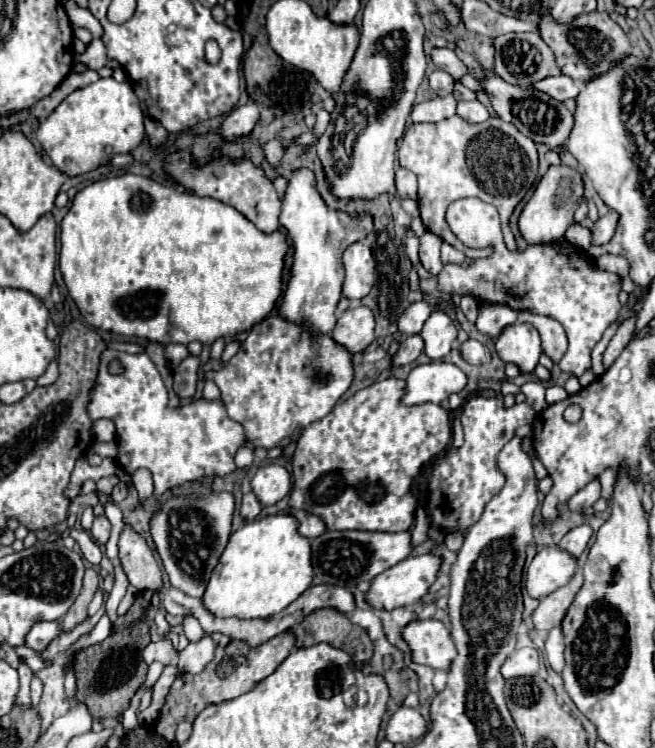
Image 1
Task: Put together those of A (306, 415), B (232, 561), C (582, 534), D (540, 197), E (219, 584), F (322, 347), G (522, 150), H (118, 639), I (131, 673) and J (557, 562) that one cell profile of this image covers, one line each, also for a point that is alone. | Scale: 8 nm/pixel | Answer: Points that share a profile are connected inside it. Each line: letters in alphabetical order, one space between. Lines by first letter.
A F
B E
C
D
G
H I
J

